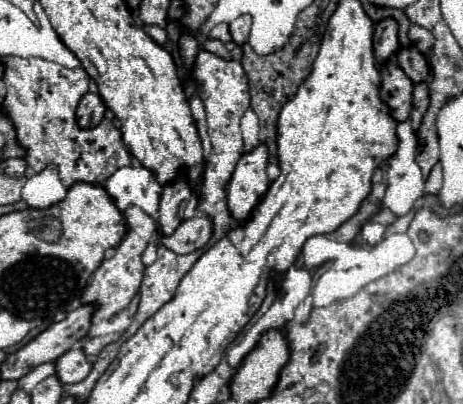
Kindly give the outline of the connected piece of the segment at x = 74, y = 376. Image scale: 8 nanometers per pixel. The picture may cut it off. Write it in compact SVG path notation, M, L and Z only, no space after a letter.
M74 347L66 353L62 353L56 363L56 375L60 379L60 383L64 385L72 385L72 383L80 383L92 369L92 363L90 359L82 353L80 347Z

